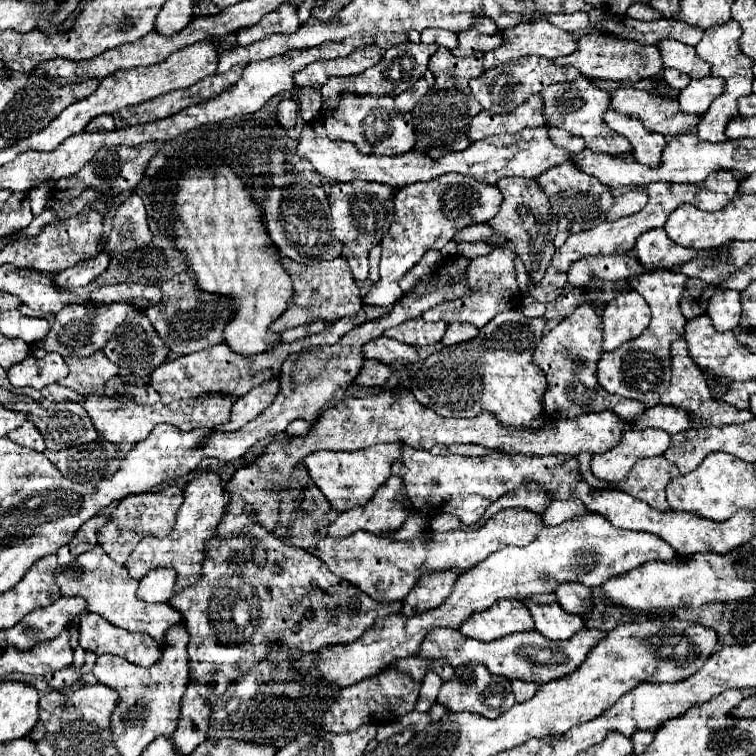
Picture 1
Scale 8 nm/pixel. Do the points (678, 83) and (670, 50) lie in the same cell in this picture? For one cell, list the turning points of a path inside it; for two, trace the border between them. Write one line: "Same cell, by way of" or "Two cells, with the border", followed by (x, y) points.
Two cells, with the border (664, 68), (678, 69), (679, 71), (681, 71), (681, 73), (686, 73), (687, 75), (689, 75), (689, 77), (692, 80)

